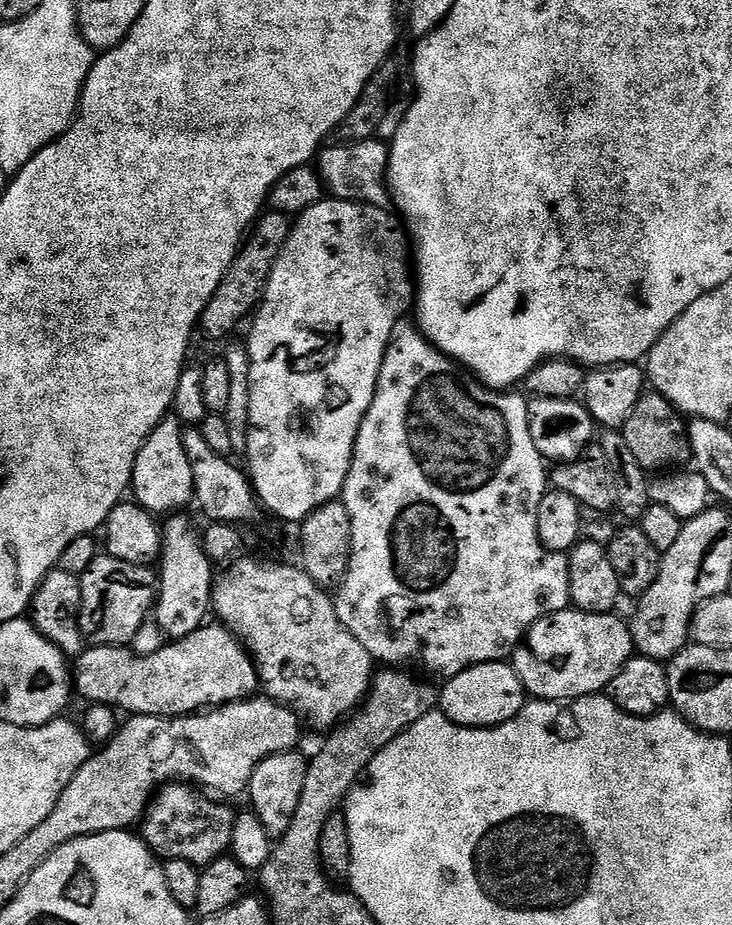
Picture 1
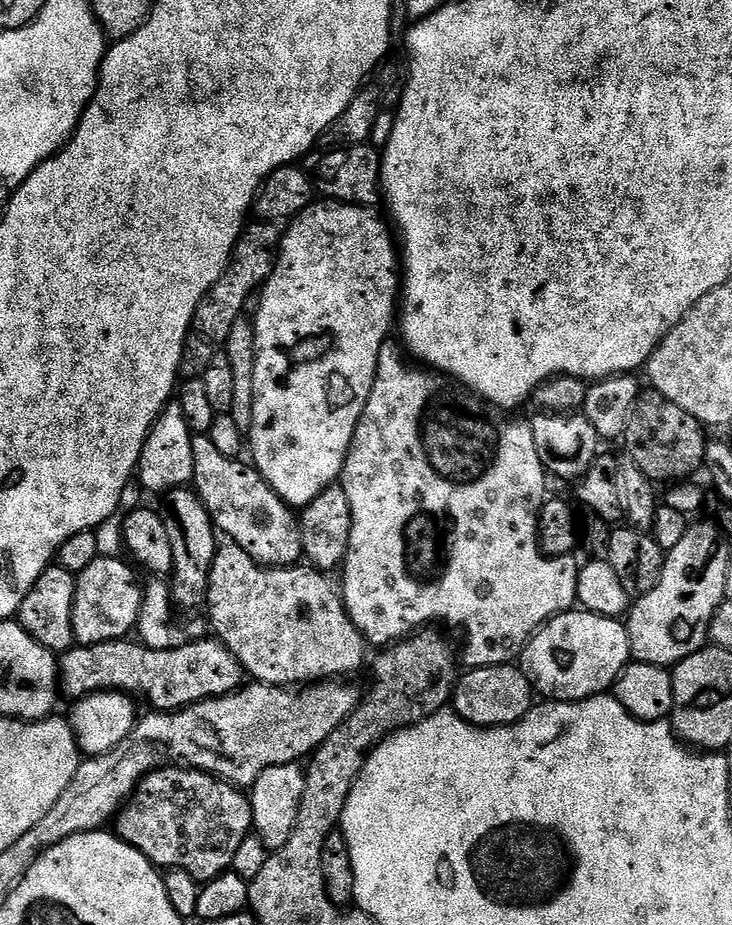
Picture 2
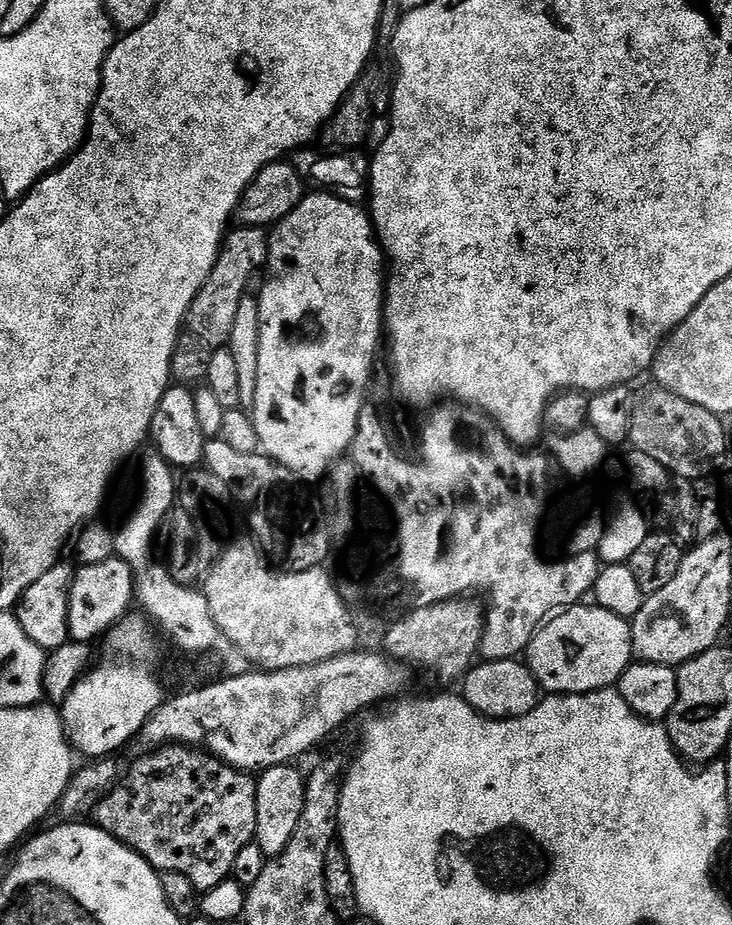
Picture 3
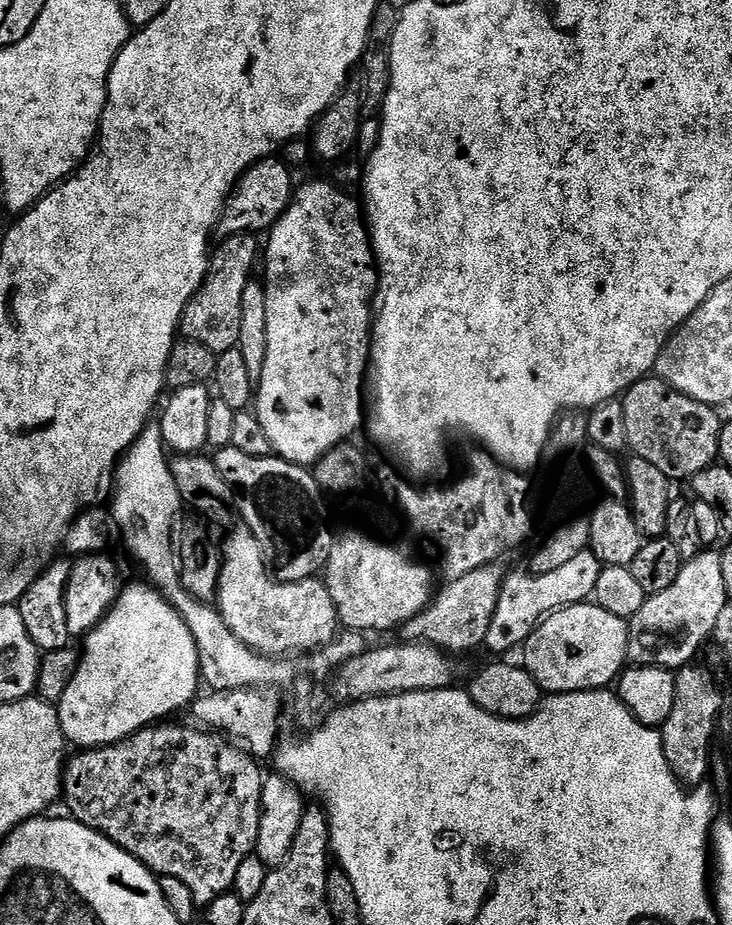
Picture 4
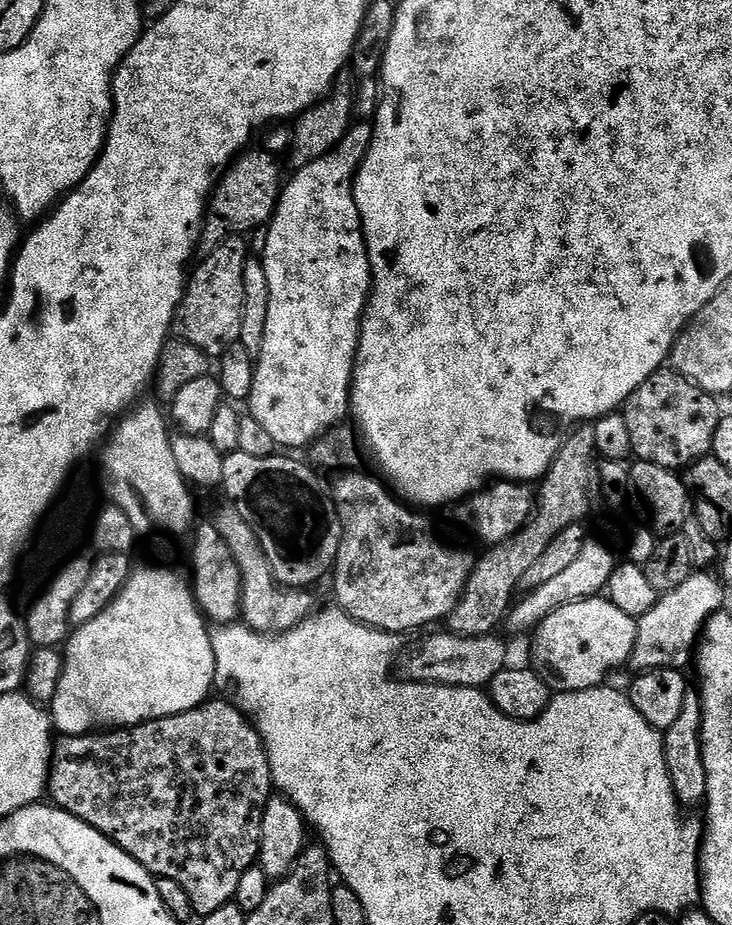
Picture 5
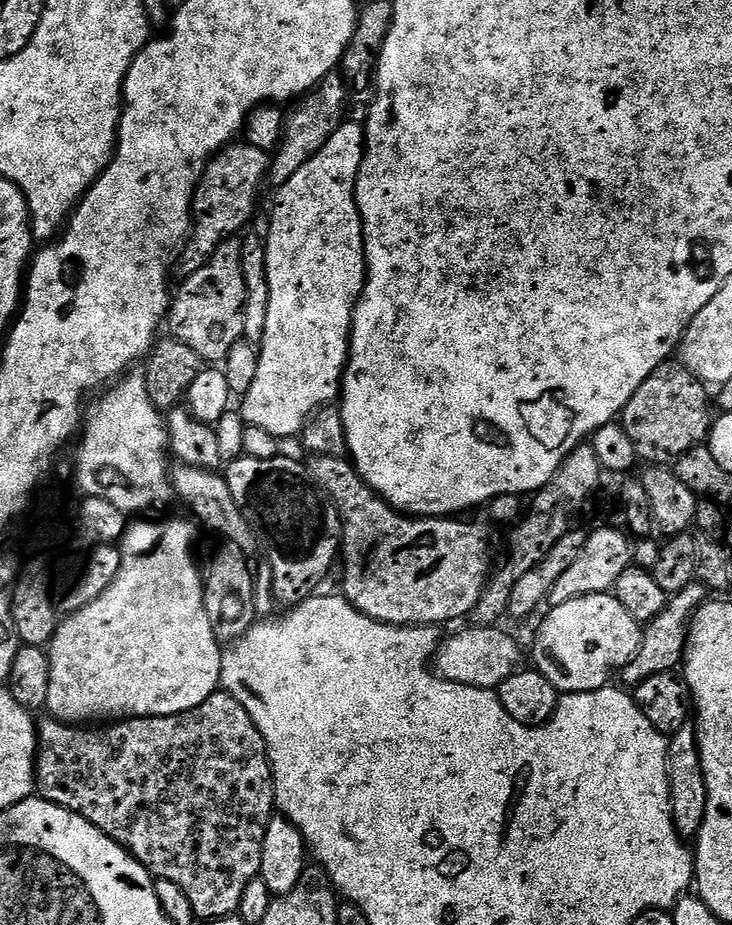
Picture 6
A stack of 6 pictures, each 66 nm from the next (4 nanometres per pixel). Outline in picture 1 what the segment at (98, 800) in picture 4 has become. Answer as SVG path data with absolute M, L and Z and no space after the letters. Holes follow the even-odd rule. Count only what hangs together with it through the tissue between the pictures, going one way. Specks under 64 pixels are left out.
M187 782L165 784L152 797L144 819L138 825L138 835L157 857L164 860L182 860L197 866L213 864L231 849L237 817L235 811L231 812L219 802L224 803Z

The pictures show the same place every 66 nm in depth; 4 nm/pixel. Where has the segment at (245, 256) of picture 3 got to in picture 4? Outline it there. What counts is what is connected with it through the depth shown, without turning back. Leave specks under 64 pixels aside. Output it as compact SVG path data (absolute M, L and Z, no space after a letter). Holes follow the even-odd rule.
M251 232L237 236L223 237L215 245L208 261L208 273L200 289L192 296L192 301L180 319L179 331L189 340L201 343L219 354L237 347L242 330L242 290L246 290L249 280L253 279L252 267L257 267L262 252L260 244ZM217 247L217 248L216 248Z

